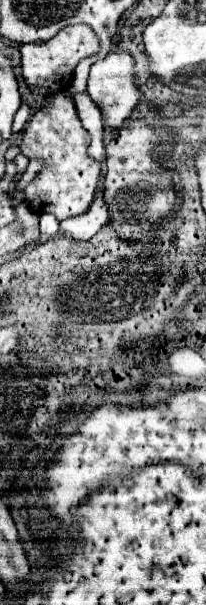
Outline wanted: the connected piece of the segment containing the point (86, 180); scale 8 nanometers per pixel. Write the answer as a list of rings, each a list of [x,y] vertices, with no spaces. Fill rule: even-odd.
[[[65,93],[53,95],[49,109],[45,111],[41,109],[33,115],[23,133],[21,153],[27,155],[29,159],[31,157],[45,159],[45,167],[41,169],[41,173],[37,173],[35,179],[25,187],[25,201],[35,213],[47,211],[55,215],[57,221],[63,221],[89,211],[97,187],[101,185],[103,179],[103,167],[101,163],[87,157],[87,145],[89,133],[85,133],[85,127],[77,117],[73,99],[67,97]]]

